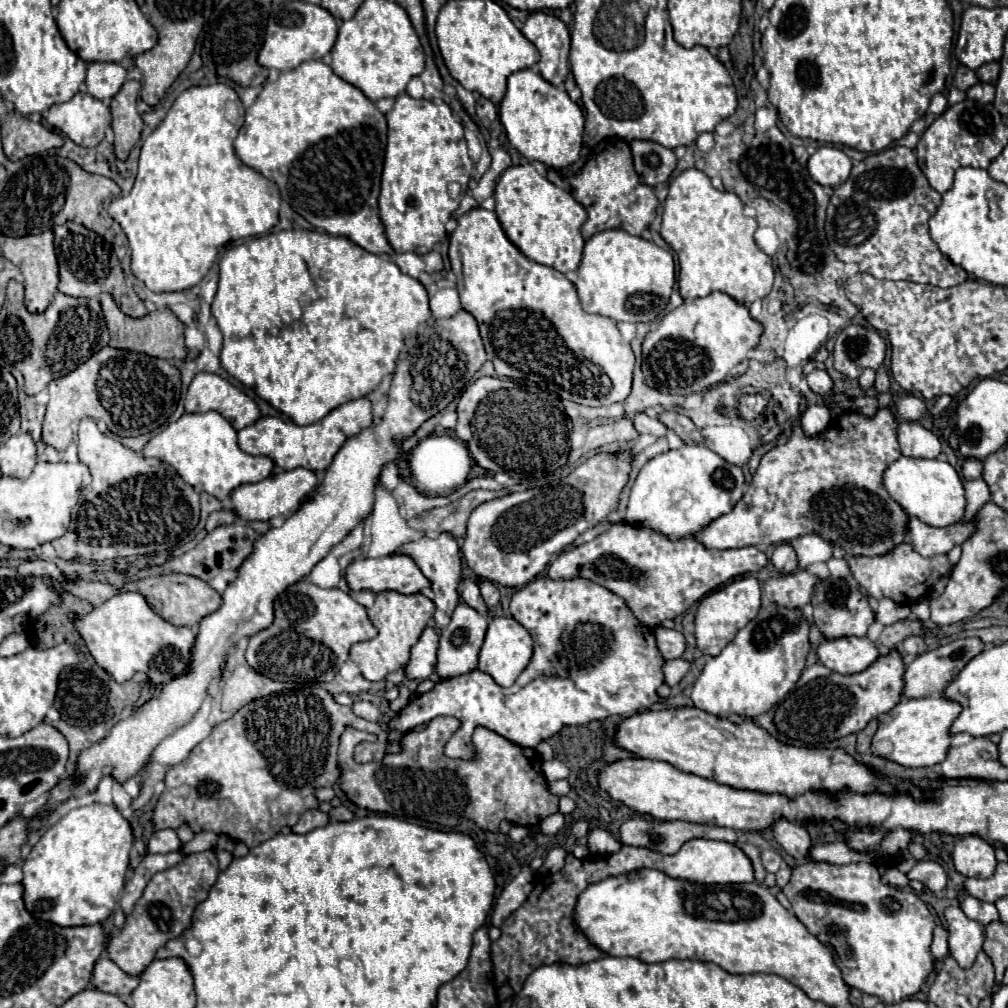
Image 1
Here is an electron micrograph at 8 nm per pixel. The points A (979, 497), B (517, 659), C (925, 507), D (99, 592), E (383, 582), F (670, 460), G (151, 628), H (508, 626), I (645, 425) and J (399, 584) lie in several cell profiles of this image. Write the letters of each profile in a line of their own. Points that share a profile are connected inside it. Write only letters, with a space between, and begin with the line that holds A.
A
B H
C
D
E J
F
G
I

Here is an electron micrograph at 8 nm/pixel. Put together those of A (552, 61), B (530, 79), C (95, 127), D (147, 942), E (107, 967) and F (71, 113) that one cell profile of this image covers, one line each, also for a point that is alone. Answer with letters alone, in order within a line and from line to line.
A
B
C F
D
E

